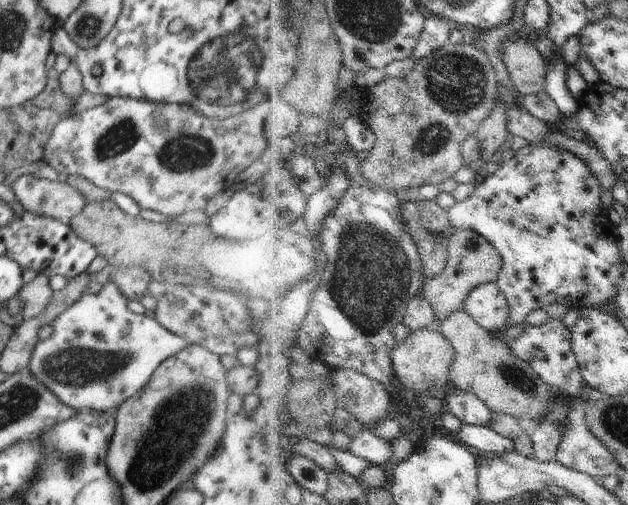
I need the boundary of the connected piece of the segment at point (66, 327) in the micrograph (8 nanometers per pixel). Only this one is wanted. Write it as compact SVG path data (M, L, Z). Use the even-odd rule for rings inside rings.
M107 285L99 294L91 294L86 292L80 300L69 307L65 312L62 312L49 326L52 327L52 334L46 338L46 340L39 340L34 346L29 366L26 370L32 377L35 377L36 381L39 381L48 391L51 391L63 404L72 407L78 411L110 411L114 412L116 406L130 401L136 397L143 389L144 386L150 381L152 374L156 371L156 368L160 367L160 364L164 363L170 356L181 352L188 346L192 345L183 337L177 336L172 332L169 332L166 328L163 328L158 321L150 316L135 314L132 310L128 309L128 300L117 290L115 285Z

